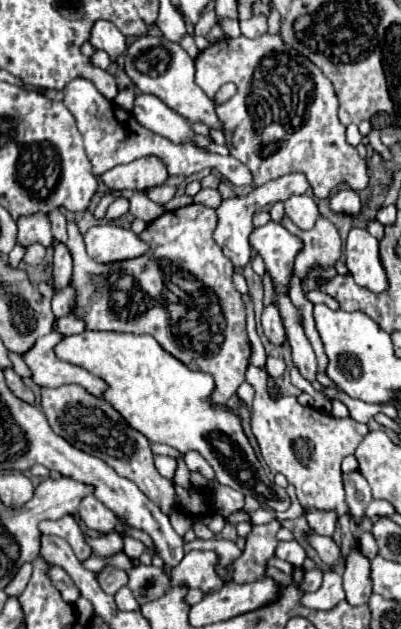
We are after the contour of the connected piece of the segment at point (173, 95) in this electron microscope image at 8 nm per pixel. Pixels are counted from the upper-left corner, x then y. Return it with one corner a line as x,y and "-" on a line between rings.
146,34
146,36
138,36
128,46
128,50
124,52
124,58
126,58
124,72
140,92
158,96
166,106
170,106
174,112
178,112
180,116
184,116
190,122
204,122
210,128
220,128
220,122
218,122
218,116
216,116
214,108
216,108
216,104
228,100
236,92
236,88
234,88
234,84
226,84
216,94
216,98
210,100
202,92
202,88
196,86
196,82
194,82
194,62
184,52
184,48
180,44
168,42
160,36

